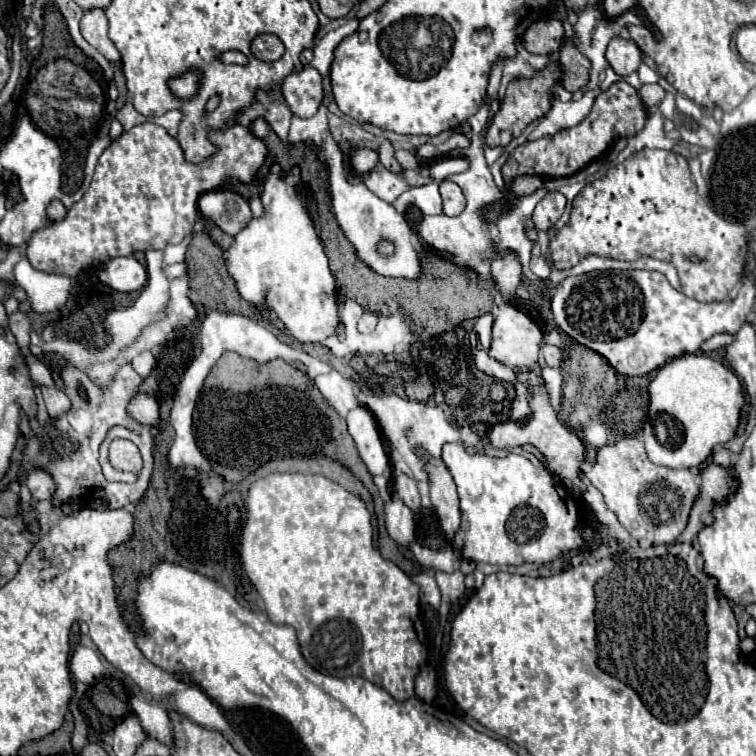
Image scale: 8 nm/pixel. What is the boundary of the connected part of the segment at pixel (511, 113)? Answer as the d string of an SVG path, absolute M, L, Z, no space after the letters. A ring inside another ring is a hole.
M550 63L548 71L532 77L532 79L518 79L512 81L506 89L506 97L502 99L502 105L498 109L498 113L494 115L494 119L488 125L486 131L486 145L488 147L506 147L514 137L518 137L526 125L542 115L546 115L546 109L550 109L550 89L554 85L554 81L560 79L560 71L558 71L558 63Z

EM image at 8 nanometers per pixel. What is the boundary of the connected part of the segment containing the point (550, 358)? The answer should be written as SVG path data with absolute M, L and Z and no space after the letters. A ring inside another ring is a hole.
M542 345L542 357L546 359L548 365L560 367L560 363L562 363L562 349L554 347L554 345Z

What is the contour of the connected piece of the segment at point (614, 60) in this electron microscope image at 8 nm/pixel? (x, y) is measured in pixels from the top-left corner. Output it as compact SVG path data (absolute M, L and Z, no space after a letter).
M616 37L608 45L606 59L618 75L626 77L638 69L638 65L642 63L642 53L634 41L626 41L622 37Z

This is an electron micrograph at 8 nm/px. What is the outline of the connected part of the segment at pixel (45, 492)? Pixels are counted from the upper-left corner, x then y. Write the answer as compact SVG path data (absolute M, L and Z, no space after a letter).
M34 469L34 473L30 473L30 485L28 485L30 493L34 495L34 499L48 499L54 495L56 491L56 483L54 477L44 471L44 469Z

